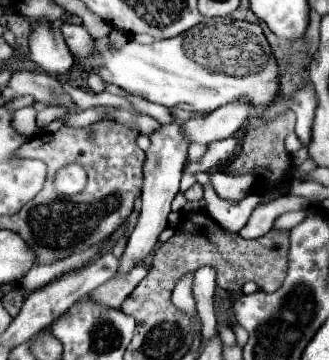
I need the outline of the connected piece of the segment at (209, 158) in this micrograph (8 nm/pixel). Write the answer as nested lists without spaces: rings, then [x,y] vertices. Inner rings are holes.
[[[238,131],[236,135],[232,135],[228,139],[218,139],[218,141],[210,143],[208,145],[208,151],[204,153],[204,157],[198,163],[186,165],[184,173],[196,175],[198,171],[210,171],[210,169],[216,169],[220,165],[226,165],[228,159],[236,153],[236,147],[240,145],[240,137],[242,135],[244,135],[244,131]]]

